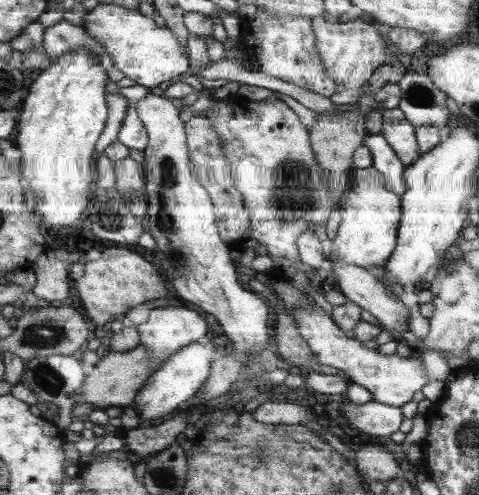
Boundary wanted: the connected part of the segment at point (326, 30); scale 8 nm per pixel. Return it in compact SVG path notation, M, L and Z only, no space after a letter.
M319 16L313 19L313 26L320 58L327 67L327 74L335 78L339 86L338 92L332 96L332 101L335 104L358 103L362 88L374 76L374 72L382 64L390 64L388 49L391 49L391 45L389 40L380 36L378 28L373 26L373 23L363 22L355 16L343 20Z

